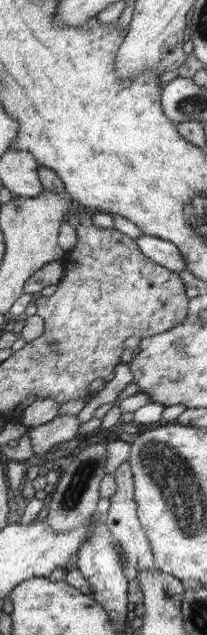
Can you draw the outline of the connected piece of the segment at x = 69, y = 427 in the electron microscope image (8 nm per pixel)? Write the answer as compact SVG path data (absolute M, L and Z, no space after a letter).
M62 414L48 423L28 428L26 434L28 433L28 438L31 440L33 455L45 457L48 450L61 441L75 443L79 439L80 424L77 415Z

